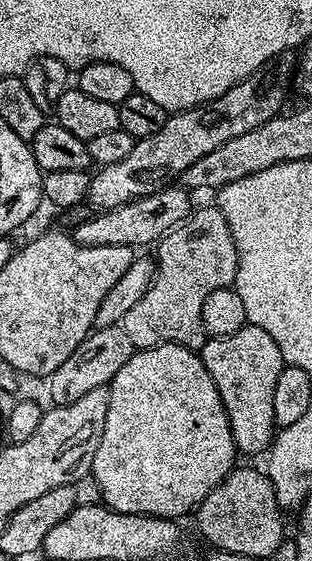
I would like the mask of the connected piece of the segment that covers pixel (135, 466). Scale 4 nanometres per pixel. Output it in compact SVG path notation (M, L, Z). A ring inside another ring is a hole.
M158 344L152 348L140 348L133 358L117 370L117 374L109 385L109 414L105 414L105 426L101 434L101 442L97 446L97 454L93 458L90 475L97 478L103 495L102 503L114 512L128 512L138 516L161 516L164 518L180 518L194 513L199 504L215 487L231 473L236 463L237 449L233 442L233 434L229 426L229 418L225 406L221 402L221 394L217 394L217 386L213 386L213 378L209 378L209 370L205 370L205 362L198 351L187 348L183 344Z

